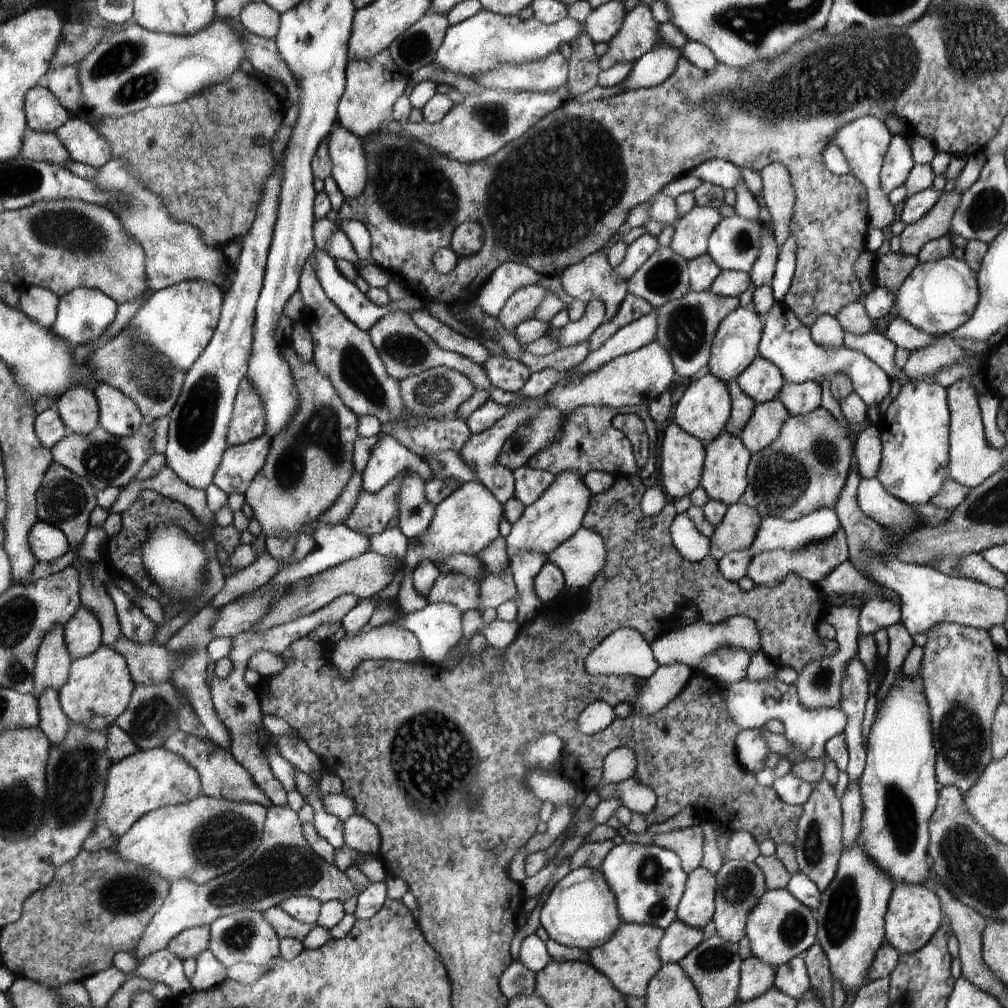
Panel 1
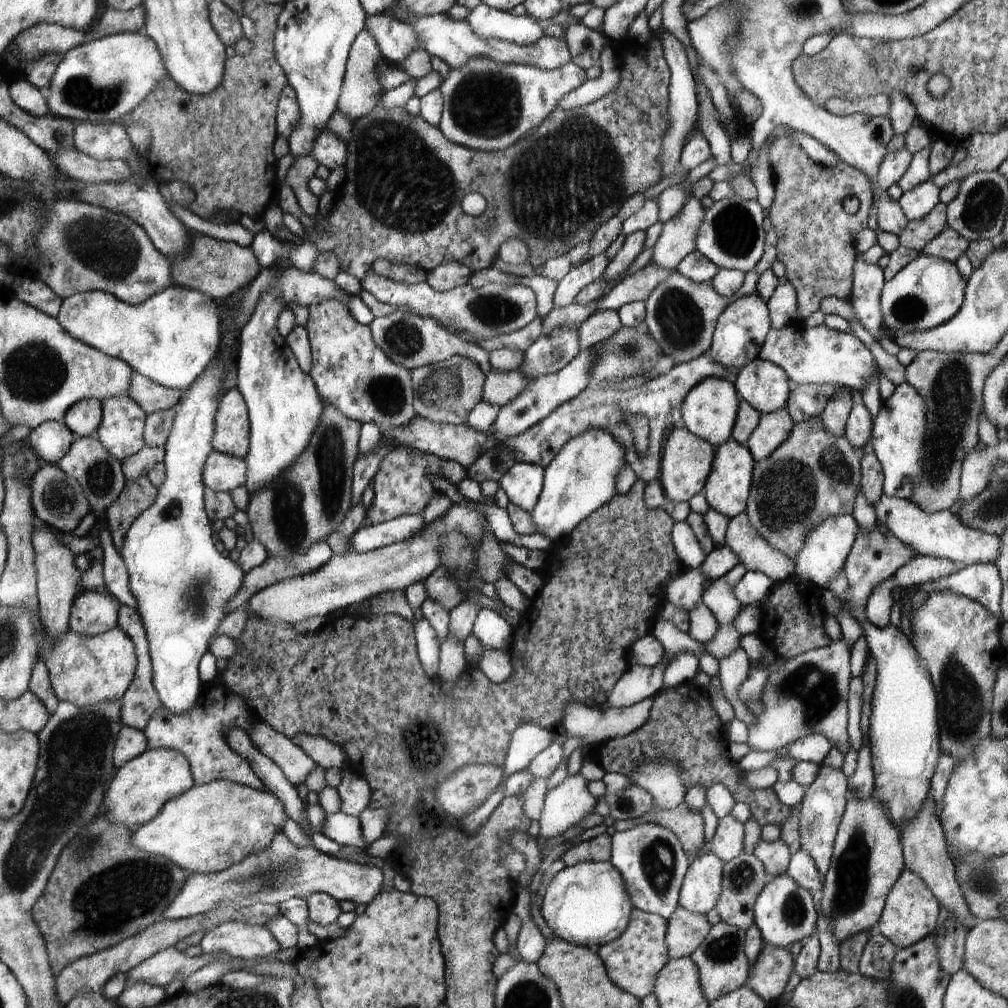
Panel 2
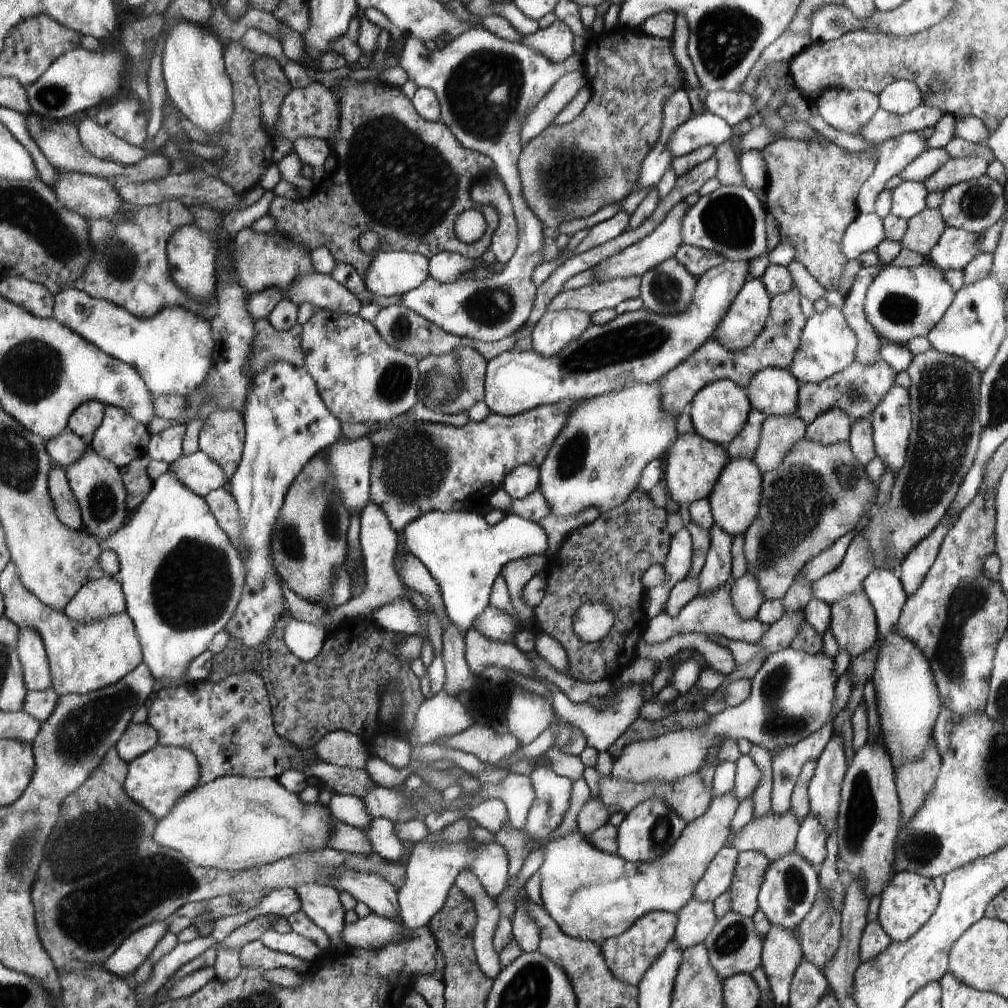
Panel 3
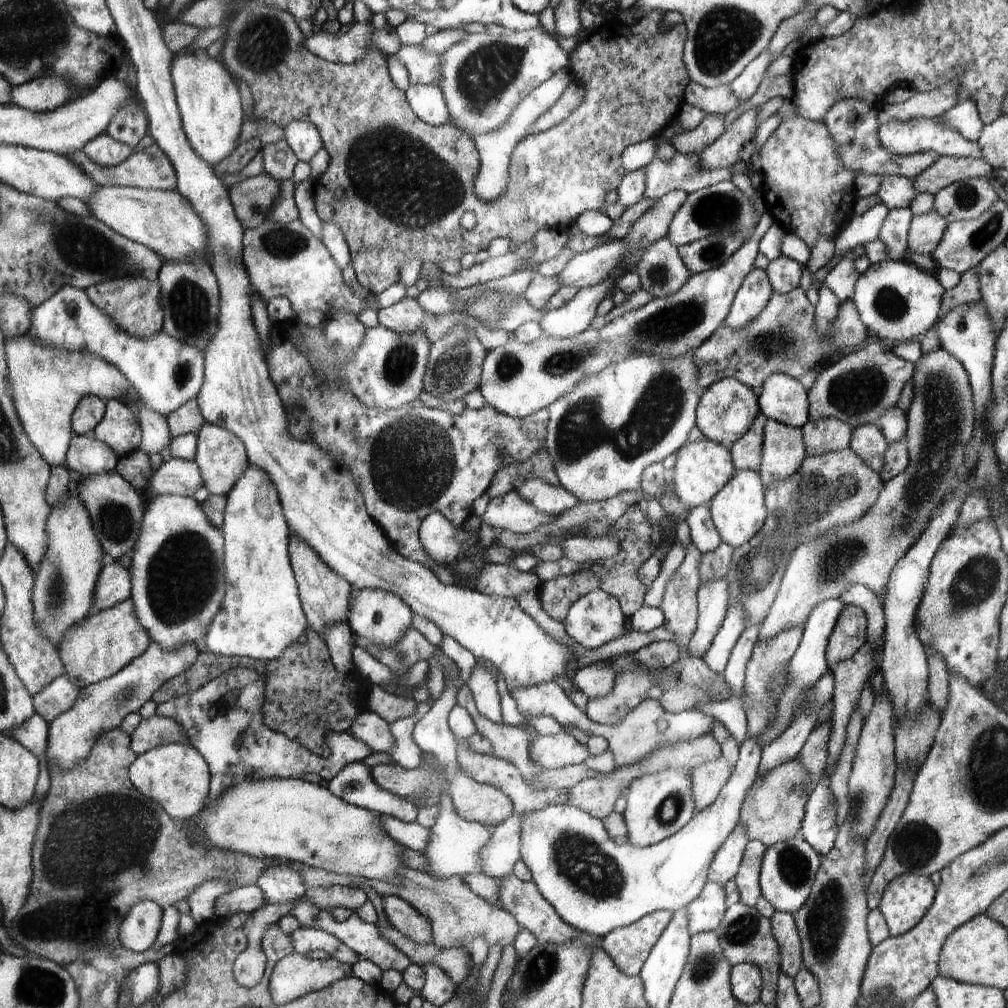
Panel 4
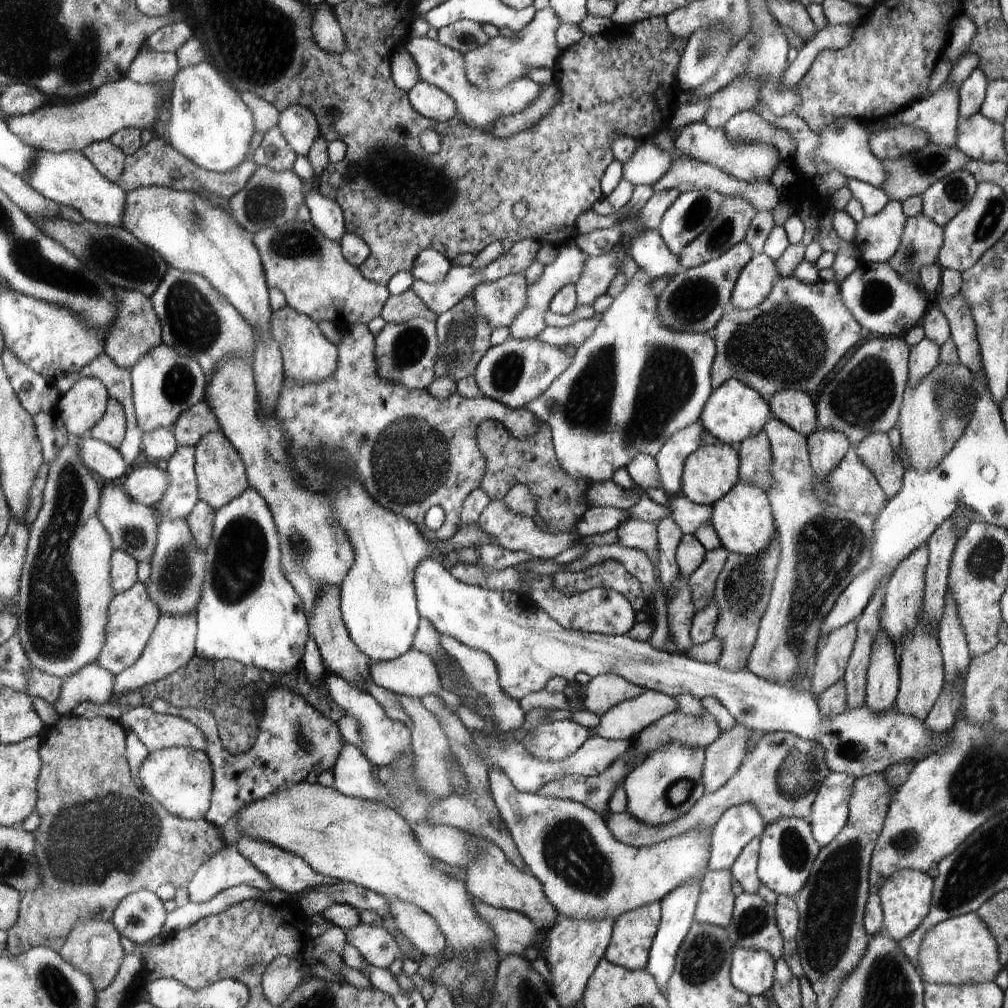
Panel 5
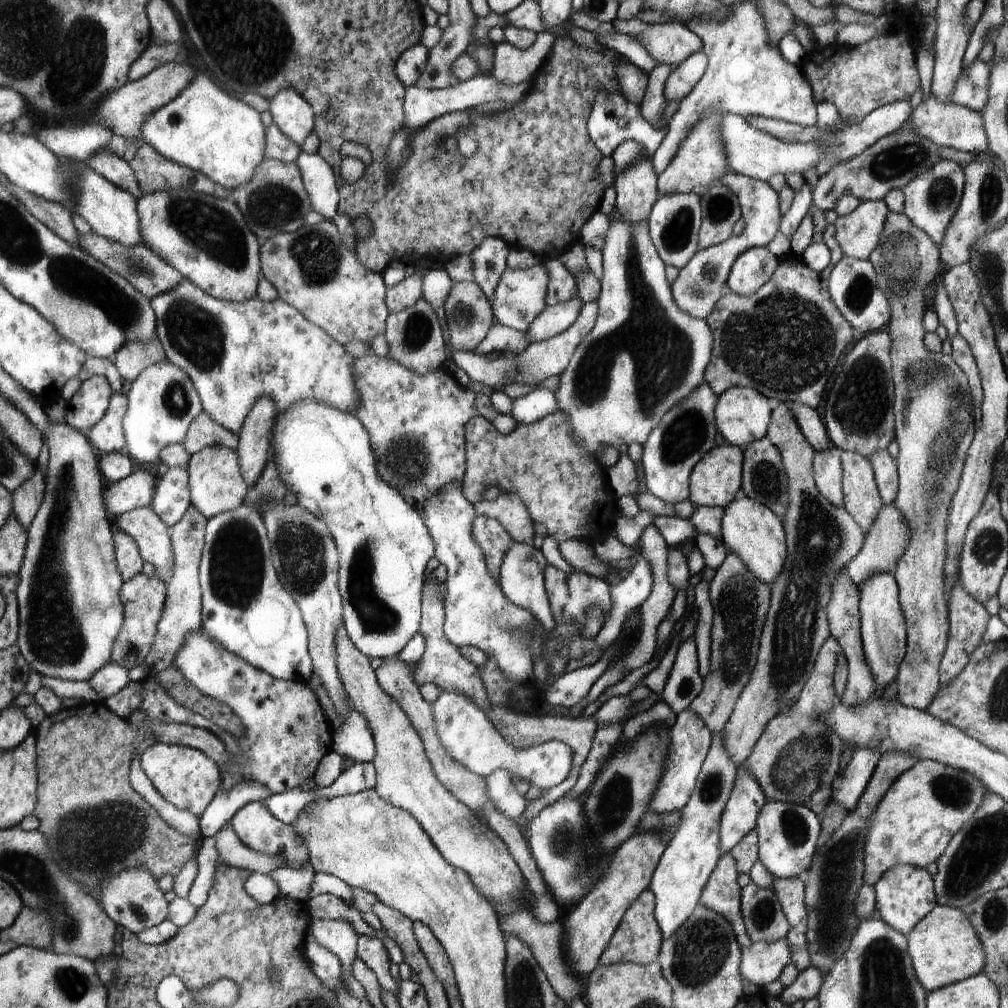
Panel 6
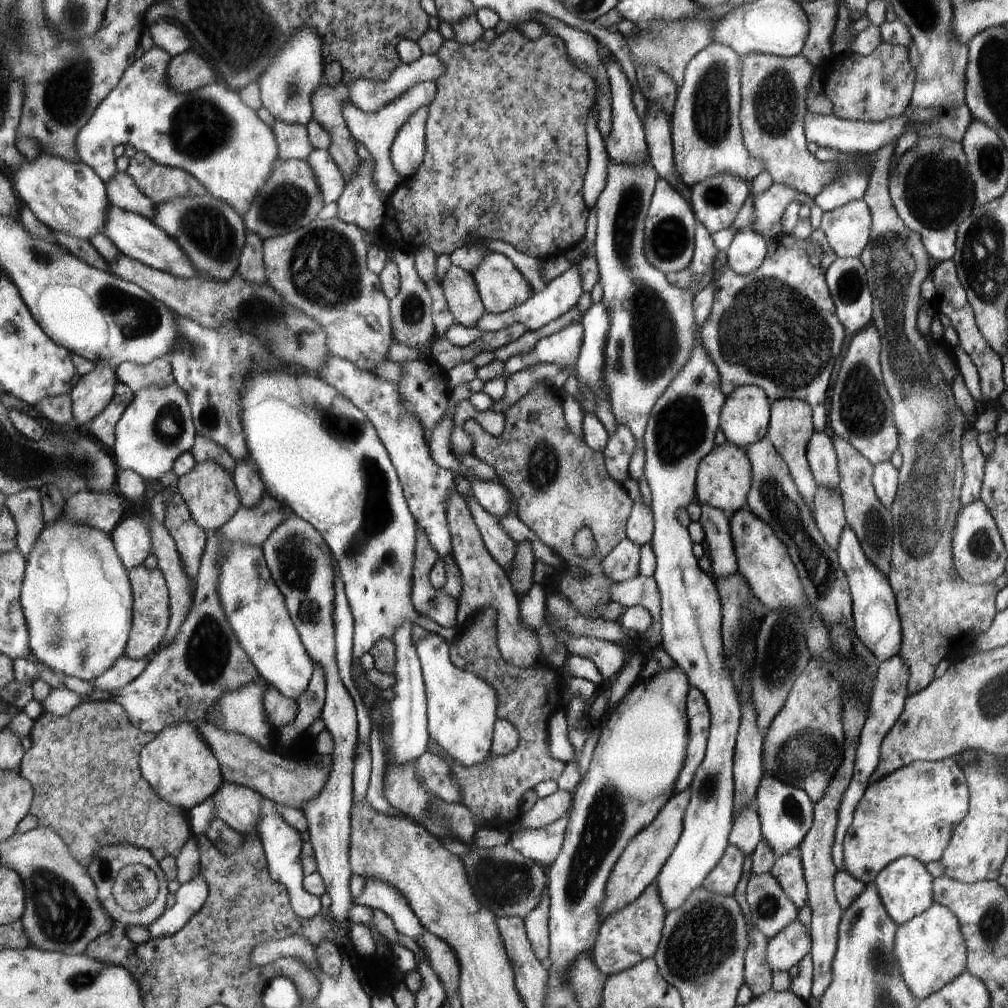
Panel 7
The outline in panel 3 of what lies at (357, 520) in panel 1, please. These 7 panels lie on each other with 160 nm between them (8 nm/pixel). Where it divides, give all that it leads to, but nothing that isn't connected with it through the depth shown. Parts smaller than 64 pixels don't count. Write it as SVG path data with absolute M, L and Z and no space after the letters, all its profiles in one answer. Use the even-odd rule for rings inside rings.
M795 286L784 294L772 297L771 315L768 316L767 325L751 347L734 352L723 344L718 336L713 335L695 355L675 370L668 372L668 375L660 380L660 384L664 384L664 404L668 406L668 412L672 412L672 416L678 416L684 412L691 413L692 404L699 392L708 384L718 380L732 380L740 388L747 389L755 380L756 375L766 368L782 370L792 368L792 360L796 356L796 350L800 348L802 330L807 322L801 310L800 298L801 294ZM564 400L562 403L548 404L512 417L491 413L483 422L468 419L464 426L420 422L405 413L396 416L396 419L388 420L387 424L378 426L373 432L368 432L364 438L370 438L374 445L370 500L378 508L382 508L390 528L397 536L397 554L408 556L408 548L402 542L402 530L418 516L431 511L482 513L489 506L493 493L502 487L507 476L515 471L515 468L530 465L540 469L551 451L552 444L566 427L572 406L576 404L580 404L580 401Z

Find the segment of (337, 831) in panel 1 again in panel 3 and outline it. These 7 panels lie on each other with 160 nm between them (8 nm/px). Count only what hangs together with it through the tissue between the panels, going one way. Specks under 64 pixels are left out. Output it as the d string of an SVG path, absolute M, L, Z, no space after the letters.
M372 818L363 832L366 834L366 840L370 842L370 846L376 850L379 856L382 856L385 860L401 864L404 846L398 840L398 836L394 832L394 824L390 820Z

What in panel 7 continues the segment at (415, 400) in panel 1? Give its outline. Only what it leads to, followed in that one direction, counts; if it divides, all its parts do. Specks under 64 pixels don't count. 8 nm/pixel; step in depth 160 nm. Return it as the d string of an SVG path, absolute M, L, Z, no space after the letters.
M452 264L446 272L441 287L456 324L474 328L487 311L478 296L475 277L466 269Z

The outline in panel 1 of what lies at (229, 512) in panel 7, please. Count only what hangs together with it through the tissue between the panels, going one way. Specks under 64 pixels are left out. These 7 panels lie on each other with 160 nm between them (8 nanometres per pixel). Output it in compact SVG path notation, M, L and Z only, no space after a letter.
M245 377L239 384L238 392L227 437L230 446L251 443L263 436L267 429L264 404L254 384Z

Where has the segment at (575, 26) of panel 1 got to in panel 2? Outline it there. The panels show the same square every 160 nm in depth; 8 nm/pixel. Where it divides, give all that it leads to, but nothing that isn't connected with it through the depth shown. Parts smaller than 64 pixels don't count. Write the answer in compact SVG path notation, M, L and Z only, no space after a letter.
M477 5L465 19L476 34L483 38L507 40L512 44L535 44L544 32L538 22L529 15L514 16L507 11Z

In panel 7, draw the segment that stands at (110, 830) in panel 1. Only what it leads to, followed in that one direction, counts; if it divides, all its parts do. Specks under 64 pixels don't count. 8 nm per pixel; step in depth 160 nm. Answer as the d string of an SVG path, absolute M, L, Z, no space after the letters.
M192 723L172 725L162 729L156 738L143 748L142 754L139 756L139 768L156 794L171 805L187 812L196 805L202 804L207 798L212 797L224 782L219 761L207 742L203 740L202 734L198 732L198 725Z

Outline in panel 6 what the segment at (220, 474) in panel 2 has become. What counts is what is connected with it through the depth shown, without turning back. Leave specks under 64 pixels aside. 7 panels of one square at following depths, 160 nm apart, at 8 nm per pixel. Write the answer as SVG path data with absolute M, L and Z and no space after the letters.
M145 470L132 471L130 476L111 483L104 502L113 518L122 513L137 509L139 506L150 507L155 493L157 478Z

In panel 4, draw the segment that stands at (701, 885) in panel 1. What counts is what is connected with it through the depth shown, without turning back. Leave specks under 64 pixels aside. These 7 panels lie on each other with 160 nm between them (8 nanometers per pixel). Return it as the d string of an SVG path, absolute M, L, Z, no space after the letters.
M742 825L737 826L730 838L719 848L707 875L707 882L724 886L726 882L734 879L742 866L743 854L749 842L746 829Z

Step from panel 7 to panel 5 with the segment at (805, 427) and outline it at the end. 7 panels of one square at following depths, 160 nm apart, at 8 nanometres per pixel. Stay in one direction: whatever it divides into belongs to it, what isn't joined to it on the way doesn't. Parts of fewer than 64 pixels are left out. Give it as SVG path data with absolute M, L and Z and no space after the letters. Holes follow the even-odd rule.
M774 416L767 420L763 431L768 437L772 453L771 481L766 493L774 512L775 530L782 557L779 559L778 574L771 588L766 614L759 624L758 640L750 654L746 669L760 678L775 683L791 684L802 673L802 669L806 672L808 666L814 666L816 648L820 644L819 630L836 599L855 576L862 574L870 566L873 526L877 515L842 512L834 506L826 508L827 505L819 502L812 492L814 474L809 461L807 438ZM736 723L730 732L721 734L710 747L706 748L702 776L704 794L718 791L736 774L747 756L750 736L752 730Z

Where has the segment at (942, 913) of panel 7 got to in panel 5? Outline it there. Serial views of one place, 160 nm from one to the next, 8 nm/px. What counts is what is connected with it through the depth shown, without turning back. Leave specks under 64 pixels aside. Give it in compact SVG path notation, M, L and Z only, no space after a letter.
M976 912L943 920L931 928L922 939L916 964L924 983L949 985L994 983L1004 967L994 935Z

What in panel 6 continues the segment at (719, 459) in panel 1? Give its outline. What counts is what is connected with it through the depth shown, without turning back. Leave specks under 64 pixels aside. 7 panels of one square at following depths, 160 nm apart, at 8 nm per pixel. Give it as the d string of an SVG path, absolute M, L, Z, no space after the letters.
M742 495L725 508L721 522L721 540L736 553L758 580L771 586L784 571L787 560L787 537L784 524L773 510L751 497Z

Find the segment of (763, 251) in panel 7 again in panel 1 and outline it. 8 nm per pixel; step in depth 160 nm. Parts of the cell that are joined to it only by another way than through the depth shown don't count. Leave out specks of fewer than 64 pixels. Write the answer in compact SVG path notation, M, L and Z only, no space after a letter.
M752 306L746 308L736 308L730 312L716 330L713 344L711 347L711 356L708 368L713 376L719 378L724 383L737 380L754 362L758 356L758 342L762 342L763 328L765 322L760 314Z

